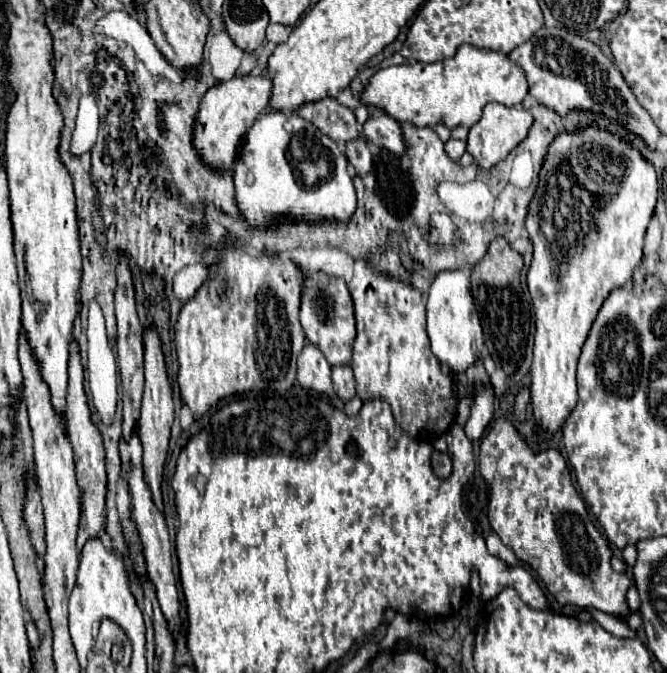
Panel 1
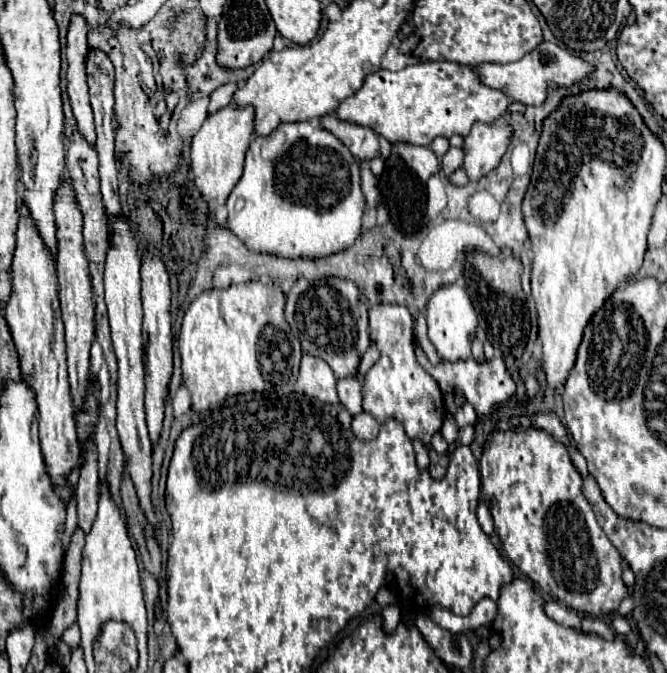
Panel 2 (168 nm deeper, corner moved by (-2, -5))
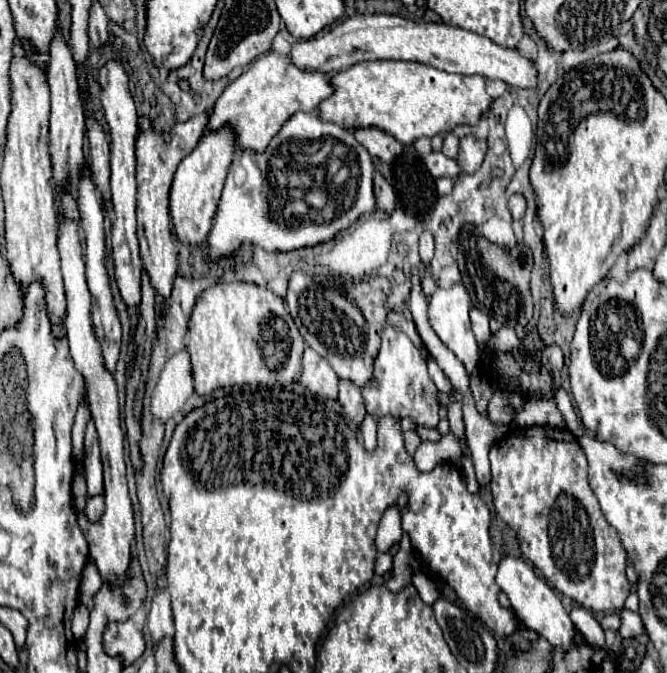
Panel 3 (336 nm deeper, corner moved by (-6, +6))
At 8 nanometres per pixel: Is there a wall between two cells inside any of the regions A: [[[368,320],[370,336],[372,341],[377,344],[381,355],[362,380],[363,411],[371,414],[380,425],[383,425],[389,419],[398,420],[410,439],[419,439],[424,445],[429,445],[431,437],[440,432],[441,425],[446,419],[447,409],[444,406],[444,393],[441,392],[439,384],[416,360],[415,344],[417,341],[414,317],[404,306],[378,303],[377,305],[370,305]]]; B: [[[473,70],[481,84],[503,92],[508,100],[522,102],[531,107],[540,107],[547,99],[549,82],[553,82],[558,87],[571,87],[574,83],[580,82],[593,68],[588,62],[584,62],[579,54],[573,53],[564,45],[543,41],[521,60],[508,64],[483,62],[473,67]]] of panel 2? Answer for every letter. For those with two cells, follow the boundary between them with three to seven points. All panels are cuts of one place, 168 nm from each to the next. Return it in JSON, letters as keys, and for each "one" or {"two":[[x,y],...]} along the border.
{"A":"one","B":"one"}

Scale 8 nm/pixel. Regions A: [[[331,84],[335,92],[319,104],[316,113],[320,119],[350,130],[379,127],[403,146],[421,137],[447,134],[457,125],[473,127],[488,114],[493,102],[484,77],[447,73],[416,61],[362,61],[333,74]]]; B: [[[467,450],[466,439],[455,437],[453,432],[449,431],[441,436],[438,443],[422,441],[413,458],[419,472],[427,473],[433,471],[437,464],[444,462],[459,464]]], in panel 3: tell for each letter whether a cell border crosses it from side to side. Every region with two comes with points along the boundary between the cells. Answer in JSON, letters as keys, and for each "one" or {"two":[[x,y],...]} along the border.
{"A":"one","B":"one"}

